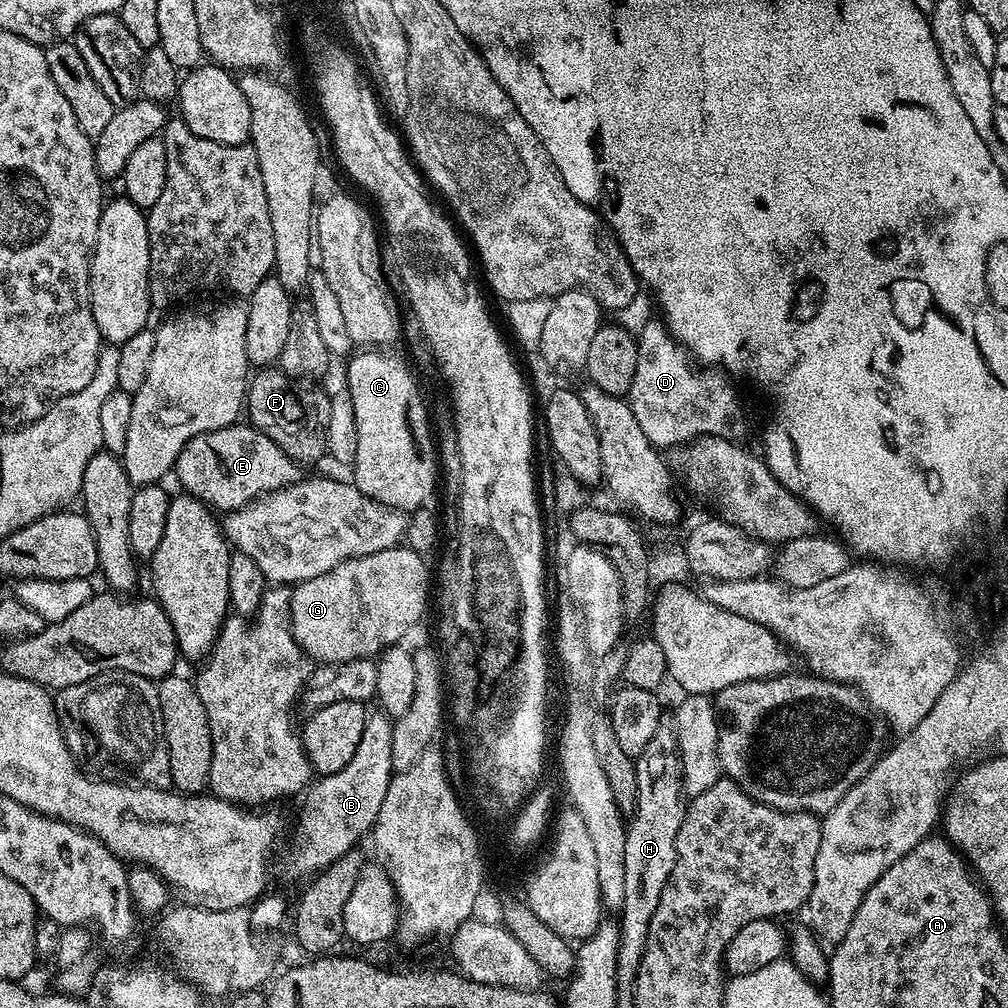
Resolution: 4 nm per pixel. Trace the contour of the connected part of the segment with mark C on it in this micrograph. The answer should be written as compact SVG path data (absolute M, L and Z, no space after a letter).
M360 350L347 361L349 364L346 391L354 402L354 418L358 422L358 454L351 469L351 479L356 489L374 502L398 512L411 514L429 503L428 499L436 488L436 448L432 445L428 408L420 397L420 388L416 385L411 370L398 357L391 356L388 352L391 351Z

